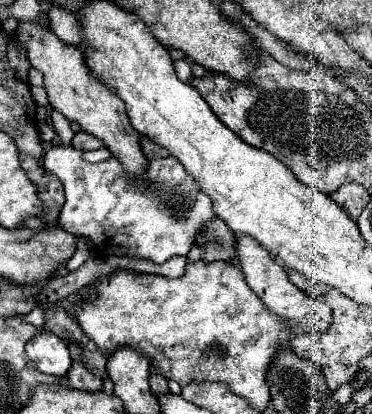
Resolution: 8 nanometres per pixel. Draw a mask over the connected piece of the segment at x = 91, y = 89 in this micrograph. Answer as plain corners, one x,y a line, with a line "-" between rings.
22,21
22,29
16,29
16,35
26,45
32,67
44,73
44,89
48,93
50,105
66,119
76,121
82,131
100,139
104,147
112,153
112,157
116,157
124,165
126,173
138,179
138,175
142,175
148,167
148,159
142,155
140,149
140,135
128,123
124,103
108,87
88,75
82,51
78,47
62,43
50,29
42,29
32,21

